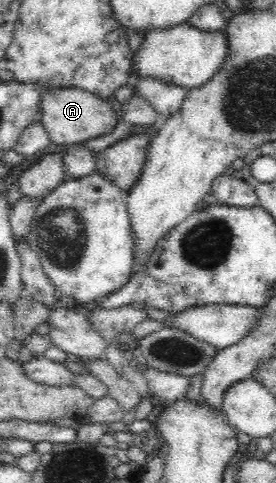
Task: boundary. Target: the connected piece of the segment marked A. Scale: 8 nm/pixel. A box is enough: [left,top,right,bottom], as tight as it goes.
[39,88,120,145]

